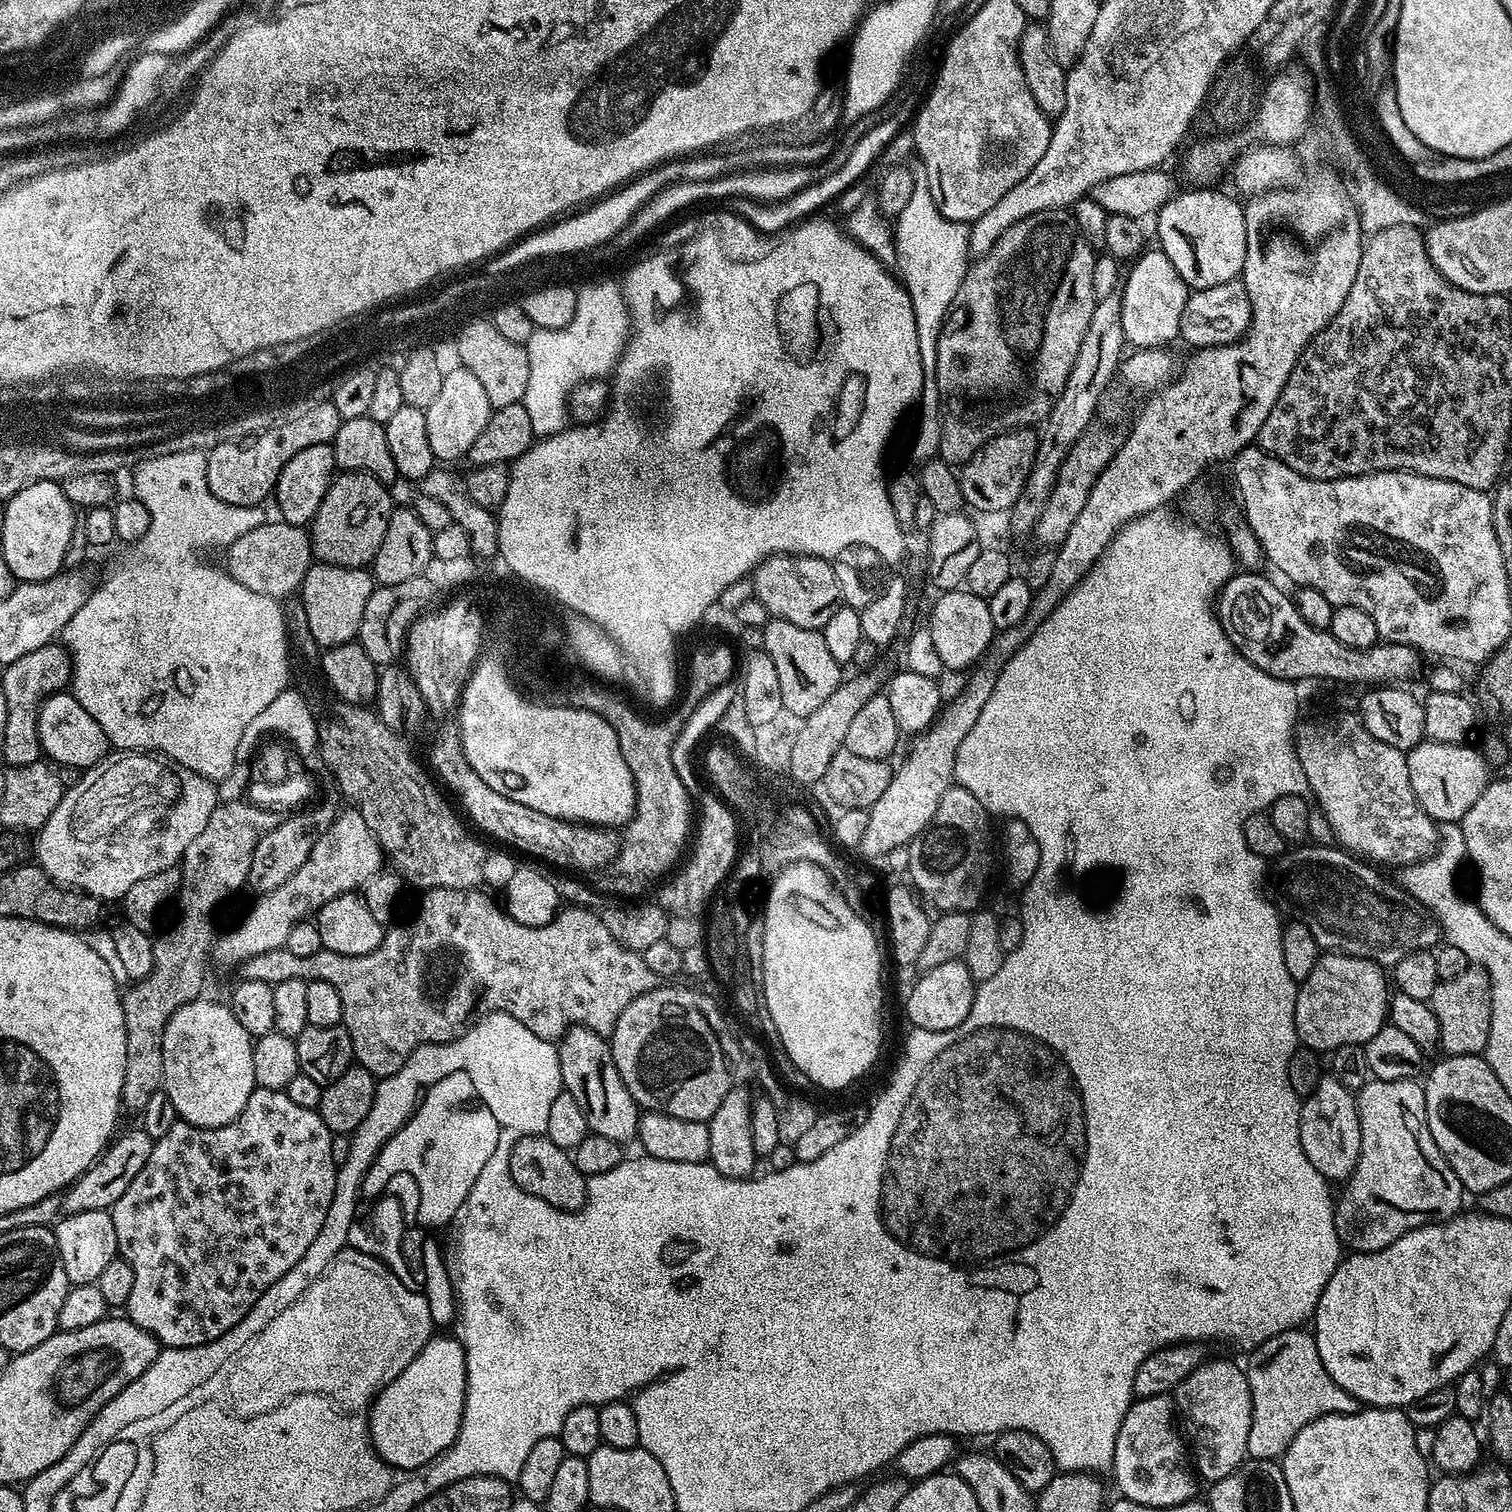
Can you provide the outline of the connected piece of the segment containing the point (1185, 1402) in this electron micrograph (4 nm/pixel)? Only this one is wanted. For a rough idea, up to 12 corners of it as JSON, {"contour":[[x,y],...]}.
{"contour":[[1205,1359],[1176,1387],[1201,1481],[1248,1456],[1248,1373]]}

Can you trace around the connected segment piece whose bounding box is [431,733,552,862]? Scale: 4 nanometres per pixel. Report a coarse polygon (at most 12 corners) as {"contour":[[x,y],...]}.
{"contour":[[459,733],[436,736],[431,771],[486,835],[552,856],[552,818],[490,790]]}

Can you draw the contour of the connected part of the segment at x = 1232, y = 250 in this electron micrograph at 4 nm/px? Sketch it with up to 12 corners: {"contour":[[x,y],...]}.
{"contour":[[1212,186],[1154,216],[1159,251],[1192,290],[1237,279],[1244,204]]}

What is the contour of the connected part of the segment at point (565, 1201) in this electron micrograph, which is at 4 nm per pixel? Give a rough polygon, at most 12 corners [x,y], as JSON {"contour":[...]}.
{"contour":[[546,1134],[510,1150],[510,1174],[526,1194],[578,1212],[588,1182]]}

